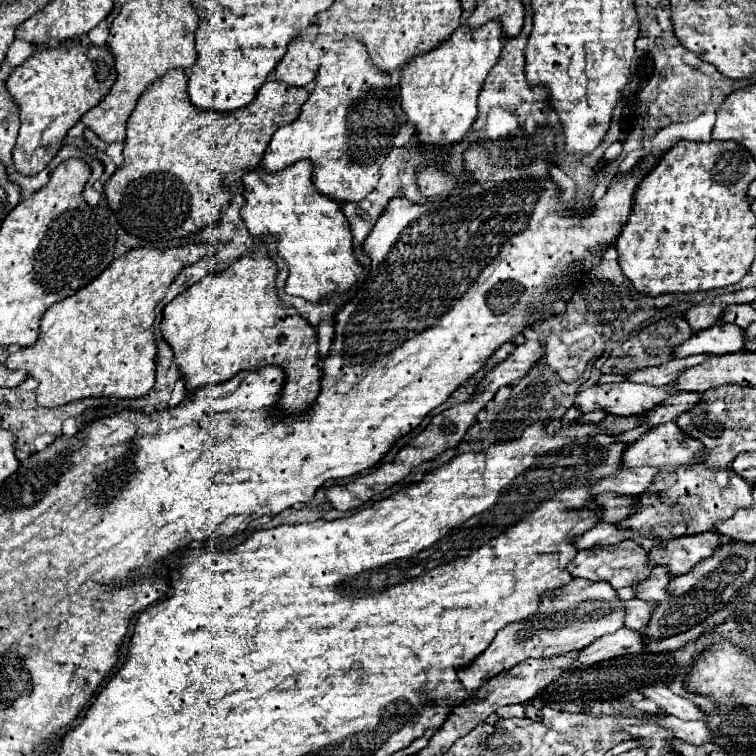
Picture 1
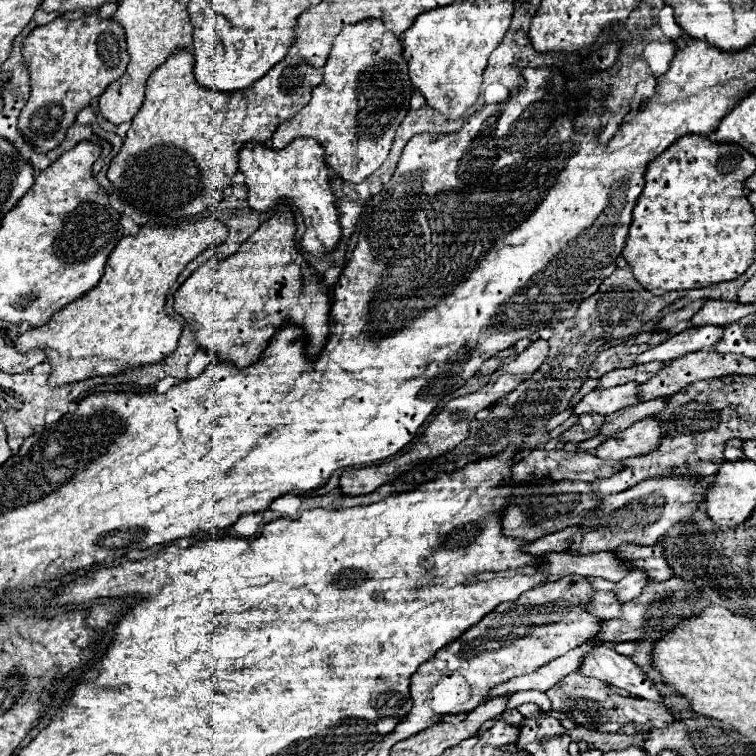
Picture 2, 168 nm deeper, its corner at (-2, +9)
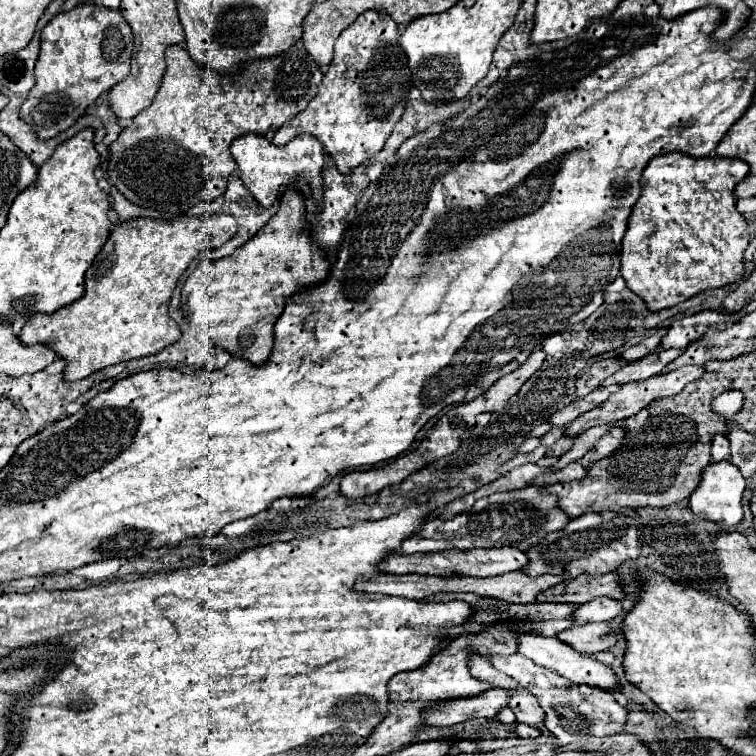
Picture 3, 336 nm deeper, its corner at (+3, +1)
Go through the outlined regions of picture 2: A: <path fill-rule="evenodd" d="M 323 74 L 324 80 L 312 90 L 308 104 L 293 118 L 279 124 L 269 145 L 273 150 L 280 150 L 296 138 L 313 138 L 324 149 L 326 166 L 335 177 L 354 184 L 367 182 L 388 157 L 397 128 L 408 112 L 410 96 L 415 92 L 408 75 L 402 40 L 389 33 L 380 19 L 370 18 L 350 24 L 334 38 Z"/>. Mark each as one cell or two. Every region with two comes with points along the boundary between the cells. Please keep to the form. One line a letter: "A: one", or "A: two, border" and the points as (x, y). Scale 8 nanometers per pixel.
A: one

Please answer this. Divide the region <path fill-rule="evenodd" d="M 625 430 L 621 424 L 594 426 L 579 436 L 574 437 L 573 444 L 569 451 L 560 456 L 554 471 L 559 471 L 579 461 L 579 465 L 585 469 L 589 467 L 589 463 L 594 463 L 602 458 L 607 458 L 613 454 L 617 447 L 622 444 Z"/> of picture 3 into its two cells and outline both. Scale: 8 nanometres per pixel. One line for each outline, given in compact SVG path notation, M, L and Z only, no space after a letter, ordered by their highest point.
M621 424L613 425L613 428L610 428L609 432L604 434L603 437L600 438L600 441L597 441L596 444L578 460L579 465L586 469L589 467L589 463L607 458L607 456L617 450L617 447L620 447L624 436L625 430L622 429Z
M613 425L594 426L594 428L589 428L589 430L574 437L573 444L569 451L560 456L559 461L555 466L552 466L552 469L559 471L569 464L578 461L597 441L600 441L600 438L603 437L604 434L609 432L610 428L613 428Z

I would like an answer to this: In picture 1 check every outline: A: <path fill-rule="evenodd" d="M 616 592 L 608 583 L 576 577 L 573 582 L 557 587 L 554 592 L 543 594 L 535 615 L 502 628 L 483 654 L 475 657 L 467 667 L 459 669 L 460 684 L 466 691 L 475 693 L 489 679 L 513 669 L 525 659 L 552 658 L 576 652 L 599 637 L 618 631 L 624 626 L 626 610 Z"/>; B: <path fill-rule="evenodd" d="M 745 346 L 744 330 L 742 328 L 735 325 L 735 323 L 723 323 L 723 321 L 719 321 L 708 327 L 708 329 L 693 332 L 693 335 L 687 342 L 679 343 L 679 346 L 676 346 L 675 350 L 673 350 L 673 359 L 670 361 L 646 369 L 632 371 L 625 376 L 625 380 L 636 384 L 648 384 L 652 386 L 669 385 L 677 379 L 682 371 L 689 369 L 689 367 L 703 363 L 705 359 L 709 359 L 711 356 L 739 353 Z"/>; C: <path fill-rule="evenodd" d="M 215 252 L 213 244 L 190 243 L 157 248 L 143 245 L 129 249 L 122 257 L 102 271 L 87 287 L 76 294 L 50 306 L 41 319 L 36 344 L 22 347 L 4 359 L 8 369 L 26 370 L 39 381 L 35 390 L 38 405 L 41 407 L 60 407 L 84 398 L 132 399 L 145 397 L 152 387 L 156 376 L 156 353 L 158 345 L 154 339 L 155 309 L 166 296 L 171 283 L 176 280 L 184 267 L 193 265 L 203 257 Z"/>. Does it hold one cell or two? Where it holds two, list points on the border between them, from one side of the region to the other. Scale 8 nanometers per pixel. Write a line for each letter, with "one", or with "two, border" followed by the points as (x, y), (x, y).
A: one
B: two, border (711, 355), (700, 353), (673, 358)
C: one

